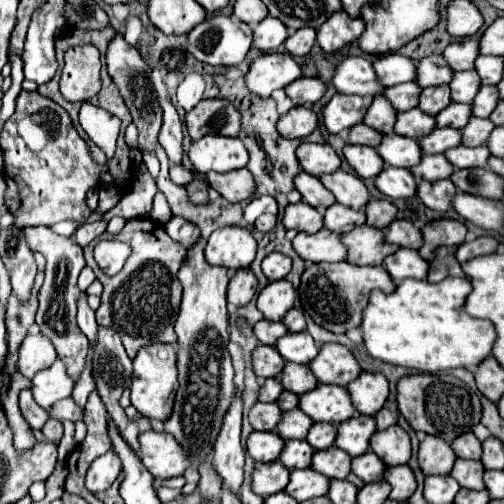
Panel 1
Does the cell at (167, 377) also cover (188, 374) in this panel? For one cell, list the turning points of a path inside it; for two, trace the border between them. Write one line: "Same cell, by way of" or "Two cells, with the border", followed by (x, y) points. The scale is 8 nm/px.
Two cells, with the border (164, 422), (171, 416), (174, 405), (174, 394), (176, 394), (176, 390), (179, 388), (178, 371), (176, 370), (175, 344)

